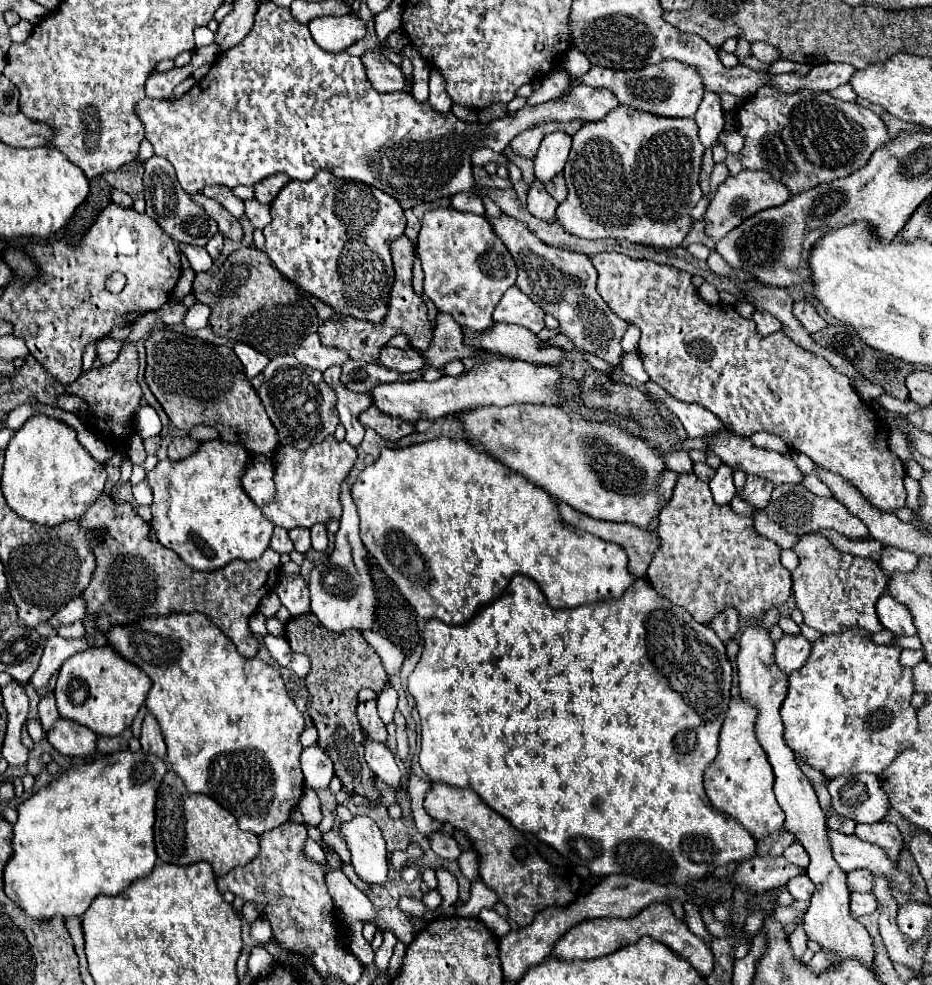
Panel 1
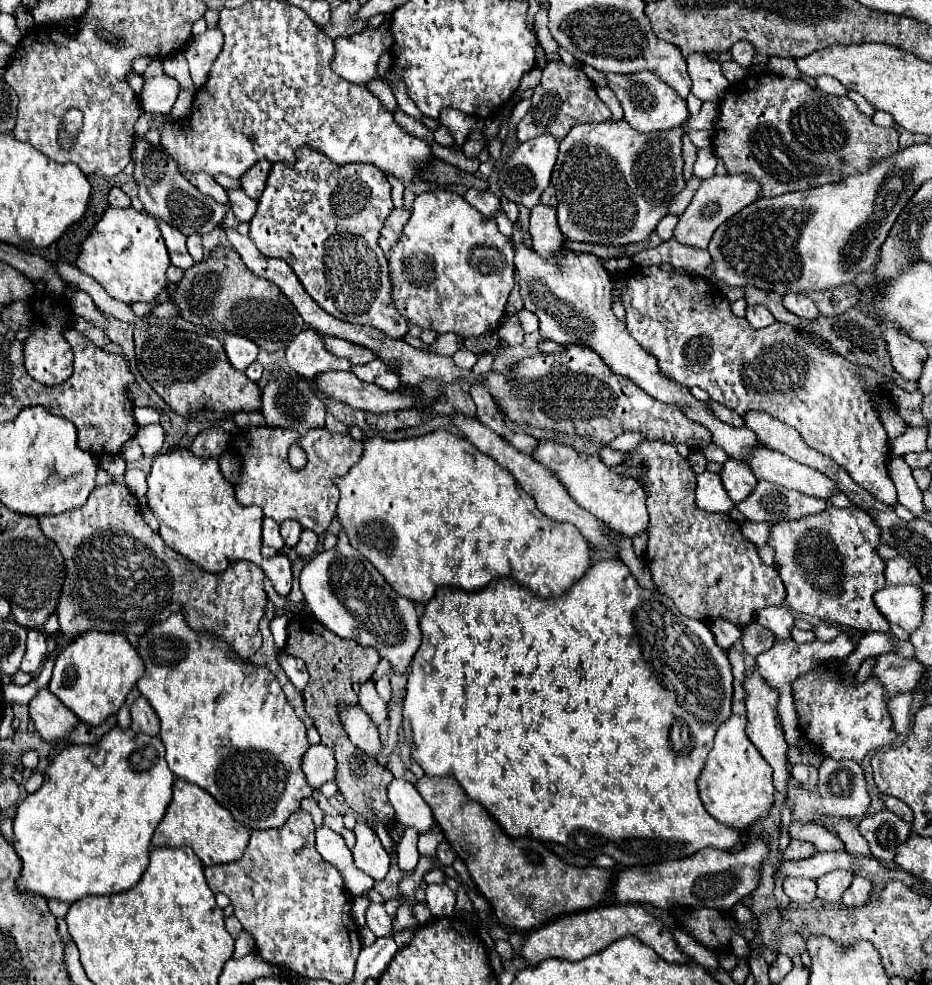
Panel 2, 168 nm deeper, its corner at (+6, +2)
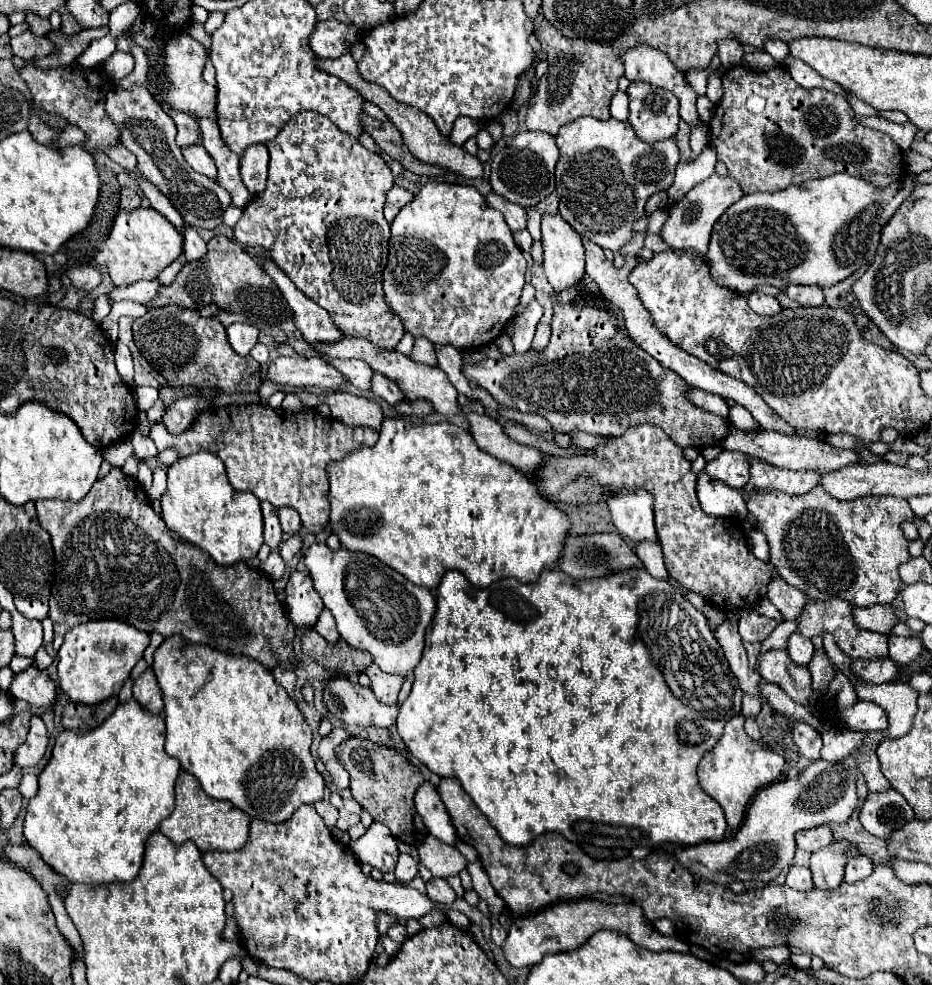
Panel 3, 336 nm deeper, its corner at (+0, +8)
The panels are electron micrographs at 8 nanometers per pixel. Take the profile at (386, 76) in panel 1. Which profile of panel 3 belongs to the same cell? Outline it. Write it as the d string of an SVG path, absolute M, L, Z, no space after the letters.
M335 18L317 22L313 36L309 36L309 46L321 58L337 58L351 48L353 42L361 38L361 30L353 24L341 24Z

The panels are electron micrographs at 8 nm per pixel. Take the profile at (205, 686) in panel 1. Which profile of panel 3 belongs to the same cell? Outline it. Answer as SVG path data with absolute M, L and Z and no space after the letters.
M173 636L157 648L153 670L165 700L165 750L181 762L183 770L199 780L207 796L229 800L251 818L265 822L285 822L299 806L323 800L325 780L317 772L309 752L311 728L283 686L257 660L251 662L247 656L215 652L209 646L183 646L181 638Z

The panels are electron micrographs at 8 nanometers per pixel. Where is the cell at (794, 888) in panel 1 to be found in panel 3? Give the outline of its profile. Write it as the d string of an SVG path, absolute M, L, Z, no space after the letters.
M791 866L789 874L787 874L787 886L795 888L795 890L809 890L813 888L813 880L811 880L811 872L805 866Z

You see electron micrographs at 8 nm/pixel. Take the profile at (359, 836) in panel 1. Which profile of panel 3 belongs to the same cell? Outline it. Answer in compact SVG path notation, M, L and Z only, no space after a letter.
M373 822L371 828L361 836L361 840L351 844L351 850L355 852L359 862L369 862L381 872L393 872L397 866L397 840L381 822Z

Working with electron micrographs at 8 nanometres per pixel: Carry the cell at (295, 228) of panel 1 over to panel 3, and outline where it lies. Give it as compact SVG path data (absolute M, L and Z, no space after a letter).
M299 112L297 116L293 116L293 120L289 120L289 124L285 124L285 128L281 128L279 136L275 136L273 142L267 144L267 148L269 148L269 158L271 158L269 160L267 188L263 192L255 194L253 200L249 202L249 206L243 208L243 216L239 218L237 226L233 228L235 240L241 246L259 246L259 248L263 248L271 256L271 260L281 270L285 270L285 274L293 280L293 284L307 298L311 298L315 304L319 304L321 308L325 308L329 312L333 324L337 324L337 328L343 336L347 336L347 338L365 338L381 350L395 350L395 346L399 344L399 340L403 338L405 332L403 332L403 324L397 318L397 314L391 312L391 308L387 306L387 302L383 298L383 288L381 288L383 270L385 270L385 264L387 264L387 244L389 244L389 222L383 216L383 204L385 204L385 194L393 186L391 168L385 164L385 160L381 156L377 156L375 152L361 146L355 136L345 136L345 132L341 132L329 118L321 116L319 112Z

